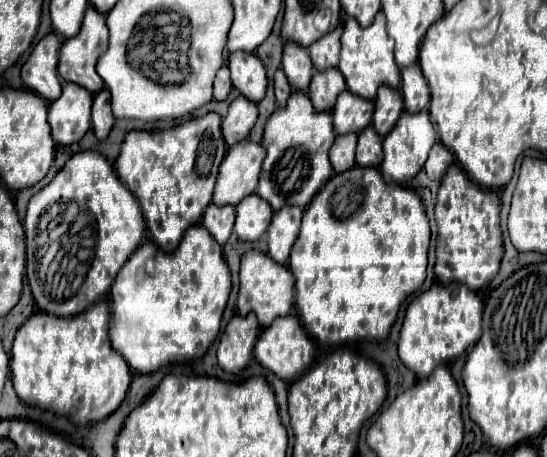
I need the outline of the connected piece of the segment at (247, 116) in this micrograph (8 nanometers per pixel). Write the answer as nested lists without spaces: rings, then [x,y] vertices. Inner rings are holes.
[[[240,95],[230,103],[228,113],[222,121],[222,133],[224,133],[228,147],[232,147],[248,137],[256,117],[258,117],[258,107],[250,99],[244,99]]]

